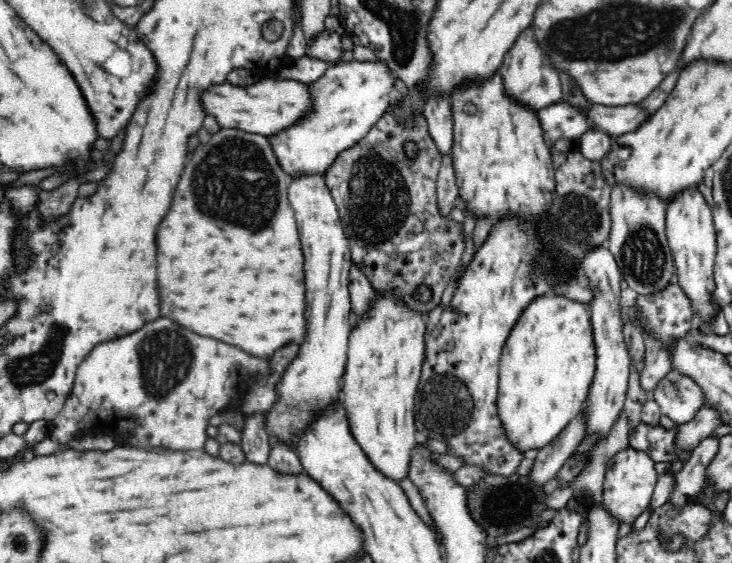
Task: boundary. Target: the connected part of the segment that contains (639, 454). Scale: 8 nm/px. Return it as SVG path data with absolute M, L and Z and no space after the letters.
M629 447L617 452L609 460L603 481L603 506L609 513L621 522L632 524L648 508L659 476L654 469L655 460L641 450Z

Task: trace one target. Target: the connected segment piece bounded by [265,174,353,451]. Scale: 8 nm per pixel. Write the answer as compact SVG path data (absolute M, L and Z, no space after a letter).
M321 174L290 177L288 200L294 210L300 242L304 248L306 282L306 338L300 352L290 362L275 385L277 399L265 412L265 427L272 442L277 441L296 451L294 436L302 434L314 414L342 397L340 378L346 368L350 334L351 298L349 274L351 250L341 223L338 206Z

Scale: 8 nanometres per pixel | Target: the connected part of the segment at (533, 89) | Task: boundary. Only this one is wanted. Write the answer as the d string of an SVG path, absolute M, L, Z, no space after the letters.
M528 26L522 30L522 34L518 34L514 46L510 46L510 50L506 52L504 60L502 60L500 75L502 75L502 83L506 87L506 94L510 94L516 103L528 107L534 112L559 104L563 100L559 73L552 66L545 51L538 46L533 26Z

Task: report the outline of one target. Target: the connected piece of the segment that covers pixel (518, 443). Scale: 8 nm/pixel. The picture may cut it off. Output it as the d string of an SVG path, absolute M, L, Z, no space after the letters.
M542 294L538 298L534 298L526 310L522 310L518 322L514 324L514 328L510 330L510 334L506 340L506 344L503 346L503 352L499 359L499 383L498 383L498 396L497 396L497 409L500 420L503 422L504 434L509 438L512 446L515 446L520 452L524 452L524 456L535 454L542 446L550 444L553 440L558 438L558 434L566 428L567 424L570 424L574 417L578 416L580 412L585 408L586 399L589 396L589 390L594 380L596 370L596 346L594 344L593 328L591 327L591 320L588 319L588 312L584 309L584 305L581 302L574 302L567 296L558 294Z

